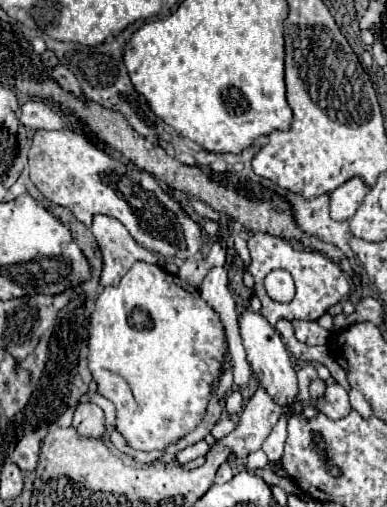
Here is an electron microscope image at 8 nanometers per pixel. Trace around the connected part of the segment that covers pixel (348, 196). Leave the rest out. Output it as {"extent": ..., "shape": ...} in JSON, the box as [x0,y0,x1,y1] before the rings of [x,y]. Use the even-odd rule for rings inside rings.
{"extent":[331,177,369,221],"shape":[[[351,177],[347,183],[337,187],[331,193],[331,217],[337,221],[351,219],[359,205],[363,203],[369,187],[363,183],[361,177]]]}

